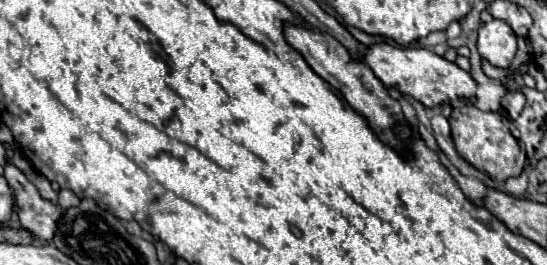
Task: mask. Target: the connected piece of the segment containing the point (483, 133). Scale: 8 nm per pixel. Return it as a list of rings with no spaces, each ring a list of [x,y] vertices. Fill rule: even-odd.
[[[462,105],[452,109],[452,115],[448,121],[450,121],[456,151],[478,171],[484,171],[498,181],[506,181],[508,177],[519,176],[526,167],[526,154],[518,147],[518,141],[512,139],[508,123],[500,113],[480,111],[474,105]]]

